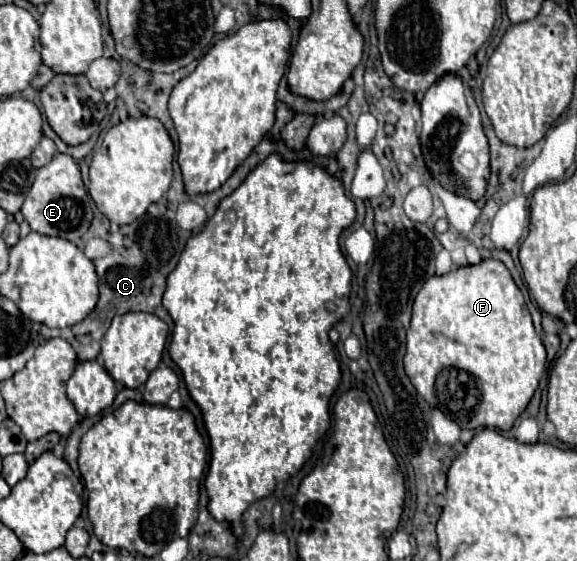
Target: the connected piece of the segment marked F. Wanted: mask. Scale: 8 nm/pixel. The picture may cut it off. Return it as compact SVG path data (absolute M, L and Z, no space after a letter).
M487 258L481 260L475 266L459 266L443 276L431 276L419 290L419 294L415 296L413 302L413 318L411 318L411 326L407 330L407 354L405 354L405 372L409 376L409 380L415 384L417 392L435 408L439 408L443 414L449 414L461 428L497 428L497 430L509 430L517 416L527 408L529 400L533 398L533 392L537 390L539 378L545 370L545 362L547 362L547 354L545 354L545 346L541 342L541 338L537 336L533 322L531 322L531 314L525 306L525 298L521 294L521 290L517 288L517 284L511 278L511 272L507 270L507 266L495 258Z

